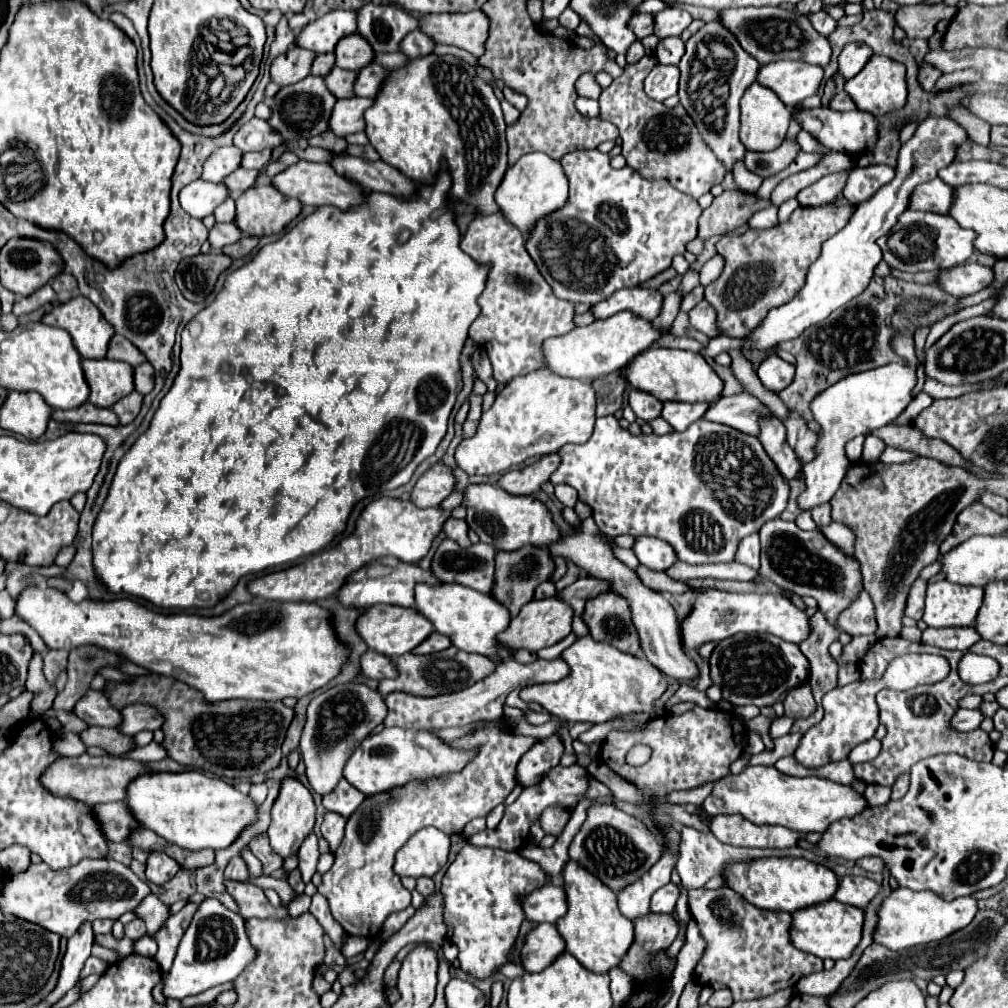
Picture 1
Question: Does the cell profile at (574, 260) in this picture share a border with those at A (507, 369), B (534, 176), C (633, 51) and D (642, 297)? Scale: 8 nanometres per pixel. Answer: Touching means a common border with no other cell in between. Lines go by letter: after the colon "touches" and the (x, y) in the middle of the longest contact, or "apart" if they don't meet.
A: touches (543, 276)
B: touches (558, 208)
C: apart
D: touches (614, 292)

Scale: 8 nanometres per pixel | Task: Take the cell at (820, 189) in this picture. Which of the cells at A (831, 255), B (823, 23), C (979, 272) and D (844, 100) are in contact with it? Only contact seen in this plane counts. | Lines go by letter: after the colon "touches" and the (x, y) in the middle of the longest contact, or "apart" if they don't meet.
A: apart
B: apart
C: apart
D: apart

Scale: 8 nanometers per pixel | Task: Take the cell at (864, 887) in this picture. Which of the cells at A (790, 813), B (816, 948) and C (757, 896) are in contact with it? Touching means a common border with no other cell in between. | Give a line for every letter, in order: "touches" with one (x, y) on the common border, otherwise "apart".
A: apart
B: touches (848, 904)
C: touches (837, 886)

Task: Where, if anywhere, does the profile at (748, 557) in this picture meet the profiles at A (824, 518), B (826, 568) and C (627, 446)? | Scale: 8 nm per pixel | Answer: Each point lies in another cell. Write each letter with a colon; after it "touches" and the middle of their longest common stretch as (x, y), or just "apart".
A: apart
B: touches (760, 551)
C: touches (741, 541)

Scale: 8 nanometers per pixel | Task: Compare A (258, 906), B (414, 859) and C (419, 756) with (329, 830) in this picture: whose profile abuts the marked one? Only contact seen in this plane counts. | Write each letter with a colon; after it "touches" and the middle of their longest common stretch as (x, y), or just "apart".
A: apart
B: apart
C: apart

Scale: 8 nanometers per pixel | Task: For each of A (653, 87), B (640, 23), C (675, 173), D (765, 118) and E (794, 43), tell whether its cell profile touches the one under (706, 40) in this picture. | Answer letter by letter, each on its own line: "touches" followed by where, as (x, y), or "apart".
A: touches (678, 79)
B: apart
C: touches (704, 140)
D: touches (740, 114)
E: touches (739, 43)

